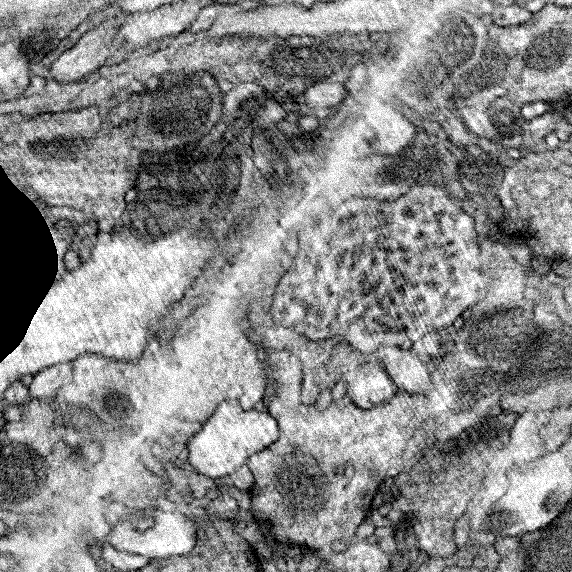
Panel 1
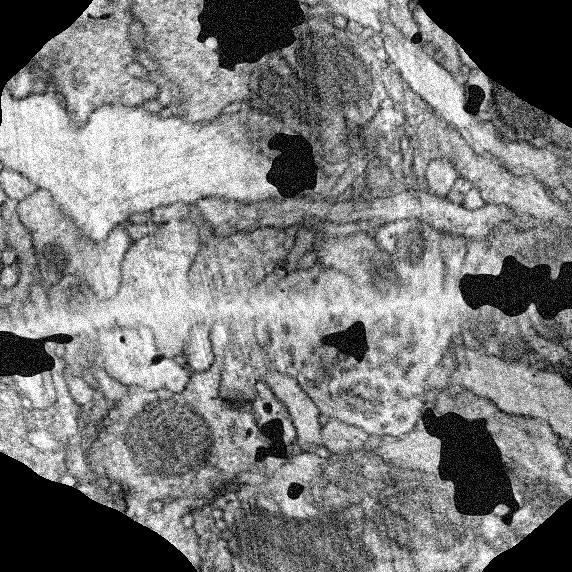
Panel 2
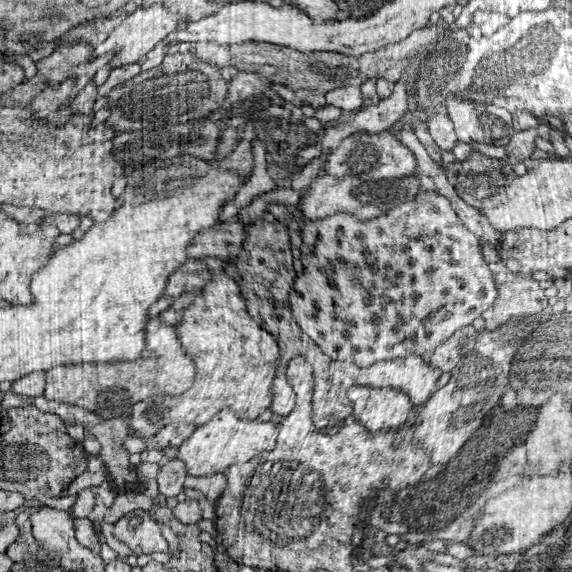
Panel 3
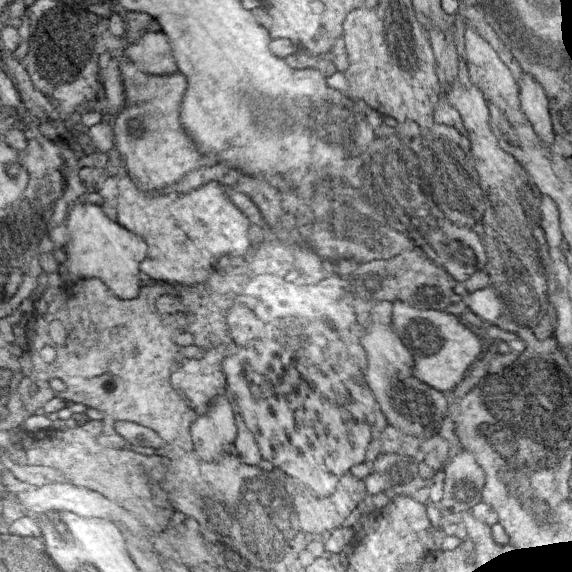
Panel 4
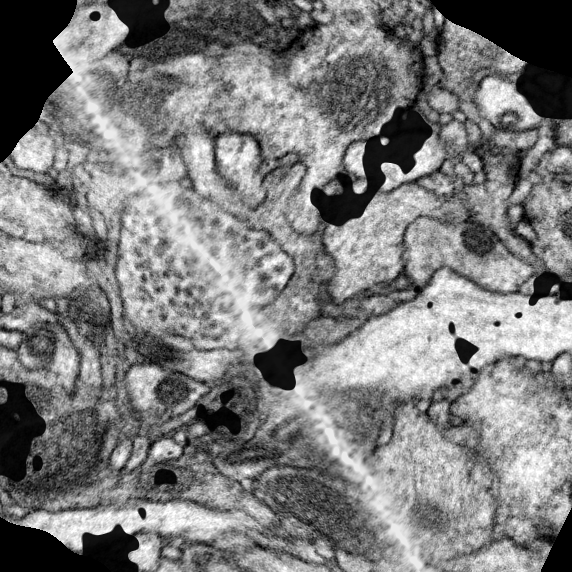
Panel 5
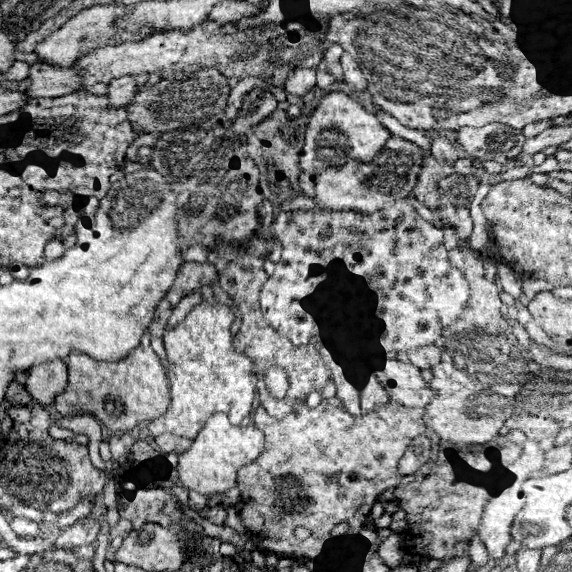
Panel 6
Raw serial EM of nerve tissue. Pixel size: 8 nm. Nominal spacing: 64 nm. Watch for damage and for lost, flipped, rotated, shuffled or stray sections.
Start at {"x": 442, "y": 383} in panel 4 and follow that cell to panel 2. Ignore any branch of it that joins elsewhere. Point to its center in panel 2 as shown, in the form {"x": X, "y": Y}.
{"x": 414, "y": 249}

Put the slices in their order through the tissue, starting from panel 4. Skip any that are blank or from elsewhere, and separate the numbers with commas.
4, 6, 1, 5, 3, 2

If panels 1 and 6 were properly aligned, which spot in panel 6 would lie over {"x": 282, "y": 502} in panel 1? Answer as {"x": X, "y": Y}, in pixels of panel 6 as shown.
{"x": 269, "y": 515}

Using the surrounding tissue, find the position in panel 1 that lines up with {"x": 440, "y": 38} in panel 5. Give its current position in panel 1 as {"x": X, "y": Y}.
{"x": 255, "y": 563}

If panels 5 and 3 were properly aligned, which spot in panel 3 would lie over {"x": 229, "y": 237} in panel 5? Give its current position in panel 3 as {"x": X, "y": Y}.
{"x": 370, "y": 343}

